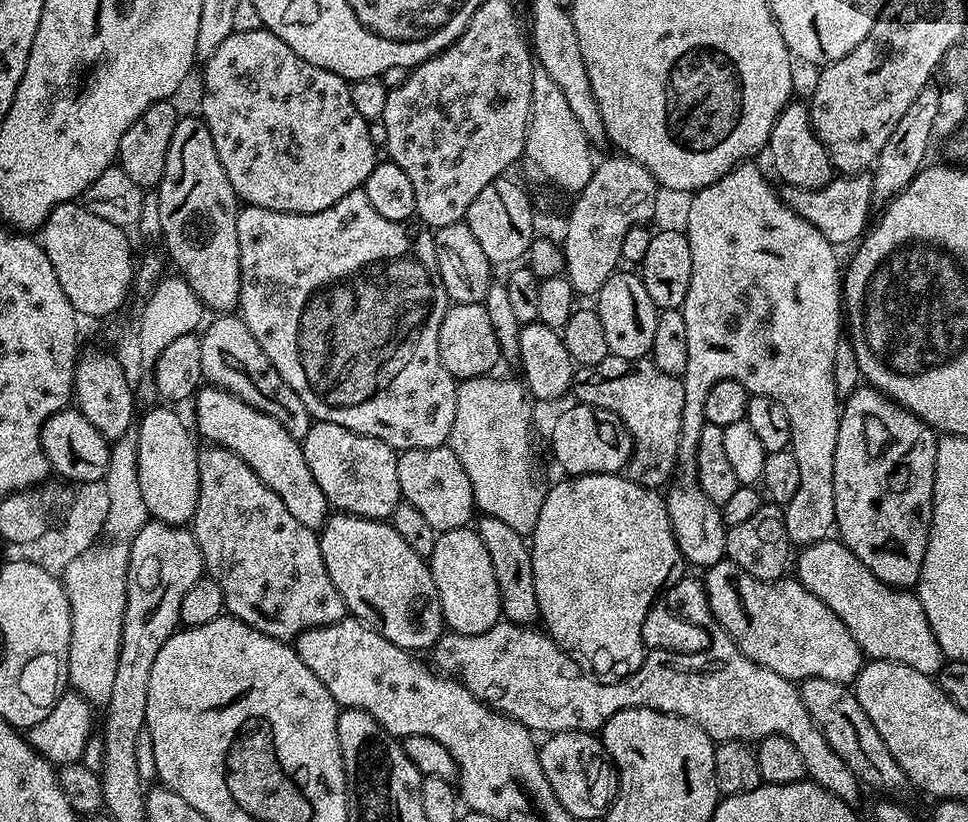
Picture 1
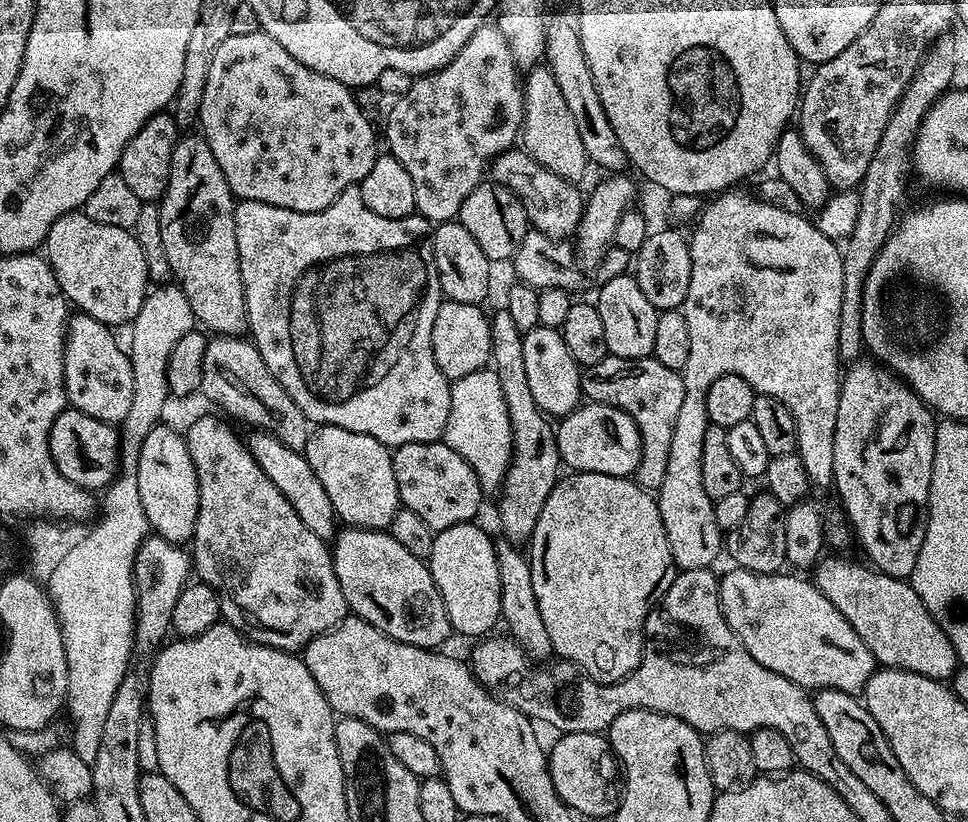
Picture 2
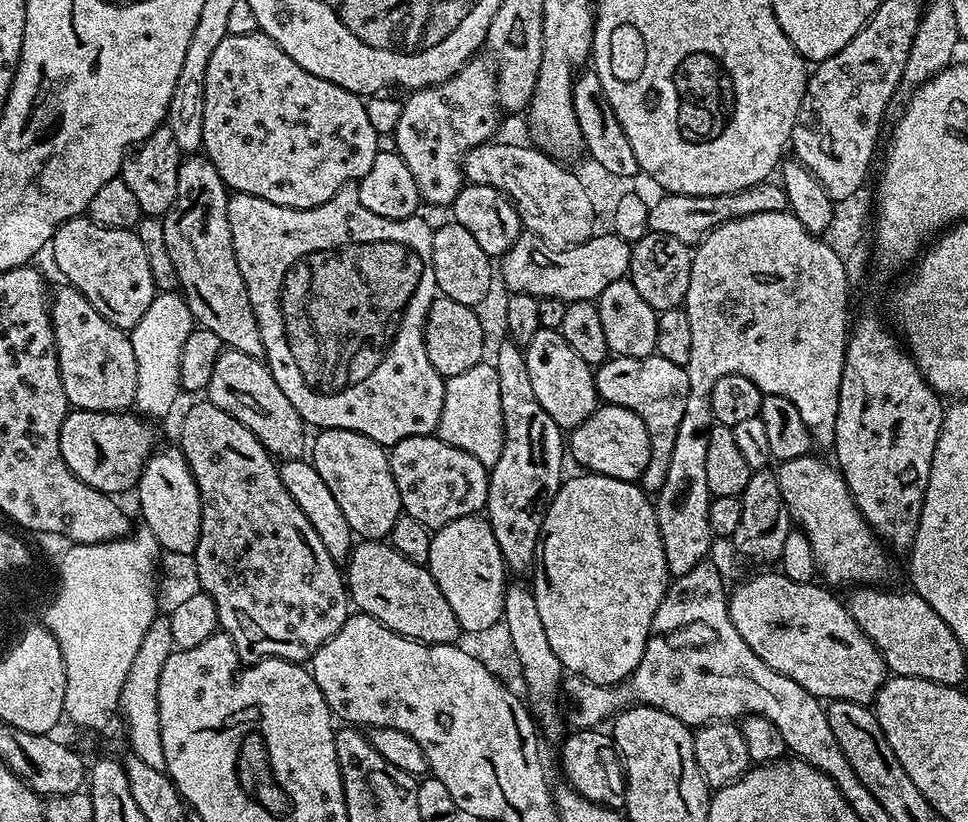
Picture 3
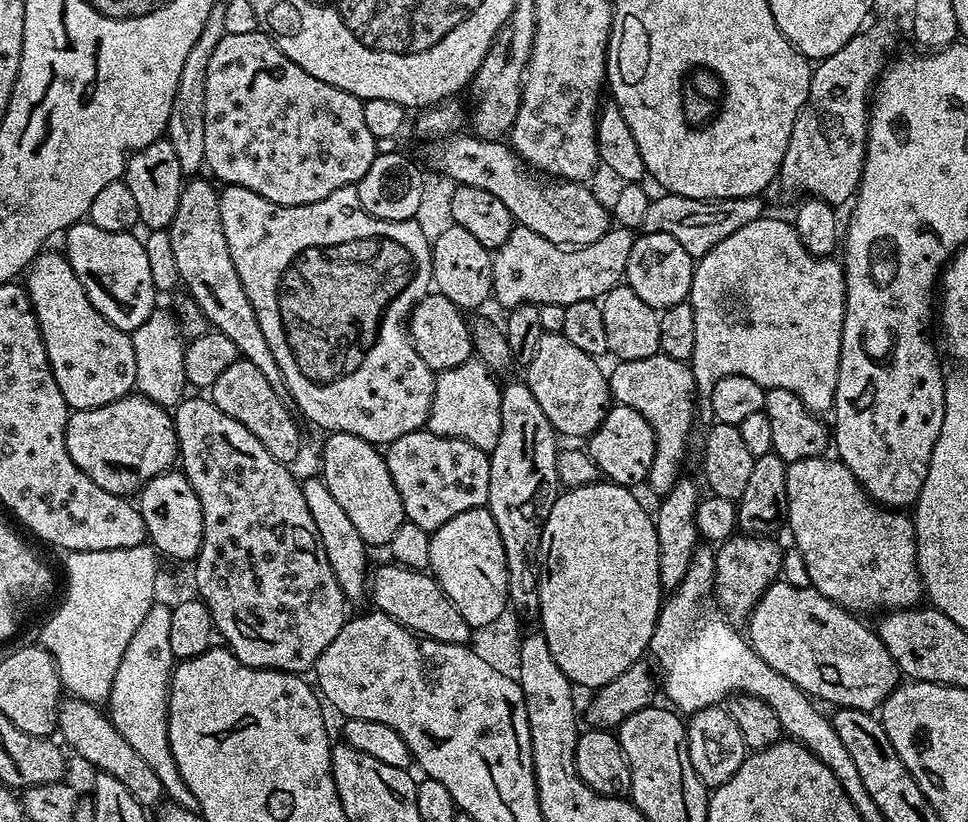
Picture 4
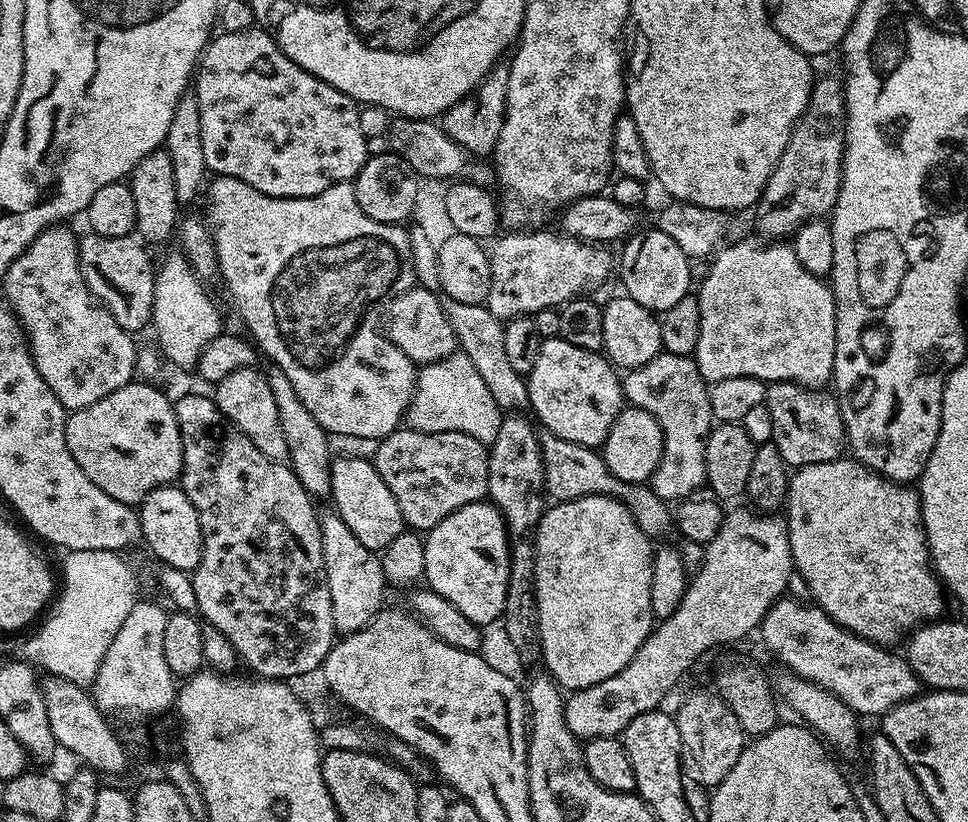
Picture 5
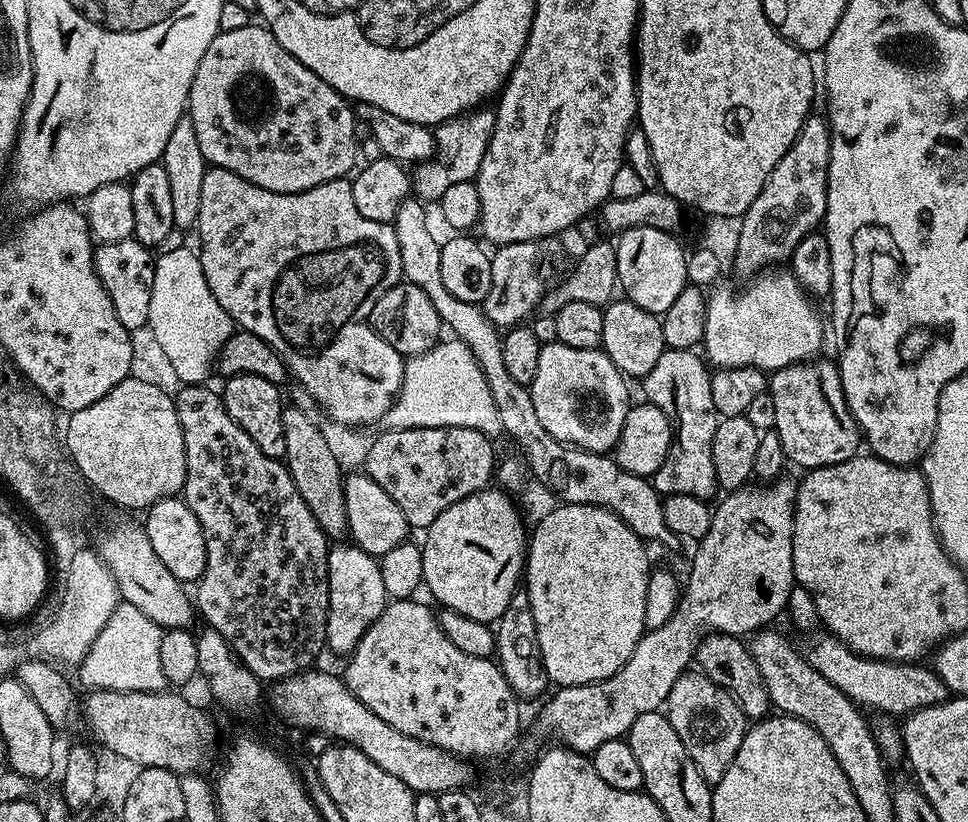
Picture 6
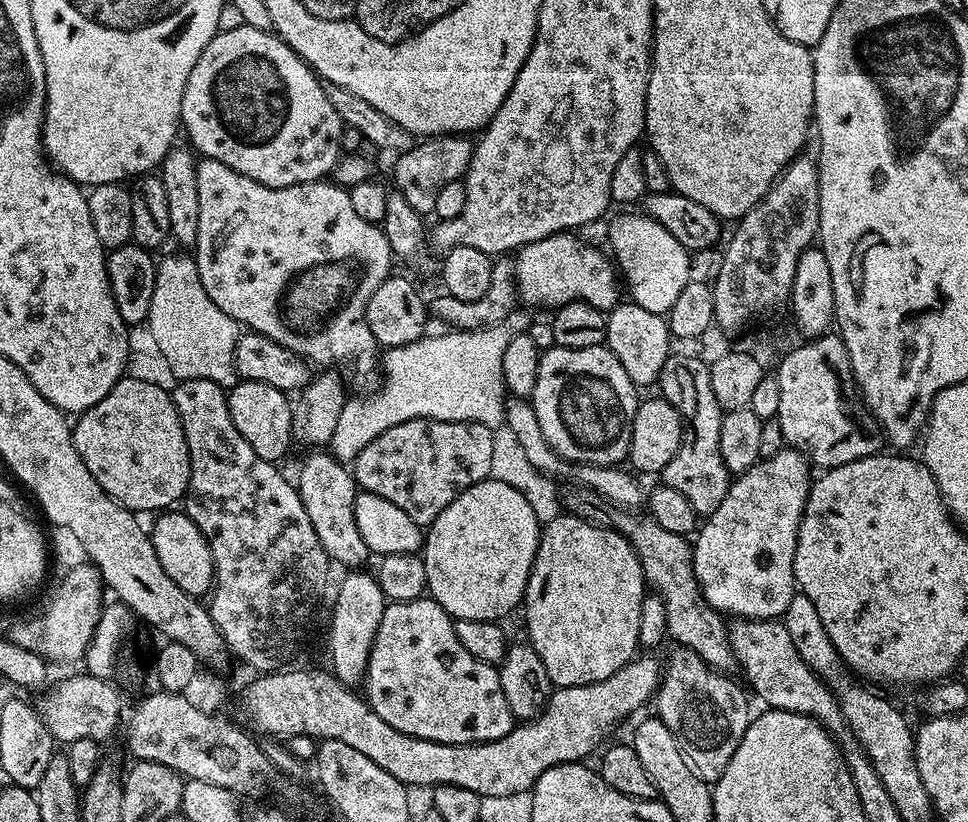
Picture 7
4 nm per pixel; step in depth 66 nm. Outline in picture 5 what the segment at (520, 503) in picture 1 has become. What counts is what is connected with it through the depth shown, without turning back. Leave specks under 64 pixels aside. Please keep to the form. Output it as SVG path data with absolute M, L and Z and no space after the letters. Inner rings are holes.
M457 350L445 360L436 364L426 364L419 369L416 378L416 393L412 405L408 407L407 427L419 432L461 432L478 438L485 446L491 446L498 438L502 410L490 398L486 382L474 370L474 362Z

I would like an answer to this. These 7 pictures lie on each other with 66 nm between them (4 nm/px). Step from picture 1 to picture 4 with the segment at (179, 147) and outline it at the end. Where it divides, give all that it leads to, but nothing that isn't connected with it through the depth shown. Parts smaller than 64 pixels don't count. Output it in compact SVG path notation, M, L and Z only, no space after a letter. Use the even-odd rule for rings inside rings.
M192 178L185 183L178 198L174 222L167 229L178 266L180 284L184 288L188 287L187 295L200 308L205 321L215 331L226 334L226 338L234 342L237 353L243 359L254 362L254 366L262 370L262 375L266 382L270 382L274 394L287 397L288 387L282 378L282 372L278 370L278 362L274 362L270 342L266 342L266 334L262 334L258 326L254 306L250 306L250 298L246 298L246 290L238 278L238 270L234 270L234 260L230 258L230 248L226 246L226 234L222 234L217 185L196 179L200 178Z

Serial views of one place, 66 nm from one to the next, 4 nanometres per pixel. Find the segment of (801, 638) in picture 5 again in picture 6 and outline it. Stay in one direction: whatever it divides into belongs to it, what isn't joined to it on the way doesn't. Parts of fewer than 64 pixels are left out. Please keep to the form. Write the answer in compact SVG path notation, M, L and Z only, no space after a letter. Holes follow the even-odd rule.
M824 634L821 640L816 640L812 644L812 649L806 652L806 657L810 666L826 678L826 682L834 682L846 698L853 700L861 709L869 710L873 708L876 712L889 712L892 716L903 718L910 712L917 712L923 708L929 708L935 704L941 704L950 699L950 693L946 682L931 667L923 668L925 665L920 662L897 662L895 660L875 660L869 656L860 656L854 650L850 650L831 634Z

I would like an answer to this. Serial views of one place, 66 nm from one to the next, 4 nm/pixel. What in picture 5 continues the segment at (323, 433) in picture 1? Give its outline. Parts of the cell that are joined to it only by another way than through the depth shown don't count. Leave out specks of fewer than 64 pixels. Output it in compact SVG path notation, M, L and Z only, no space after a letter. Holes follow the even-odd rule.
M337 455L332 462L332 495L334 511L340 515L342 522L350 526L358 542L377 554L383 552L398 534L406 531L402 518L402 510L398 510L398 502L394 494L390 494L390 486L382 482L382 474L378 474L375 463L371 459L363 460L360 456Z

